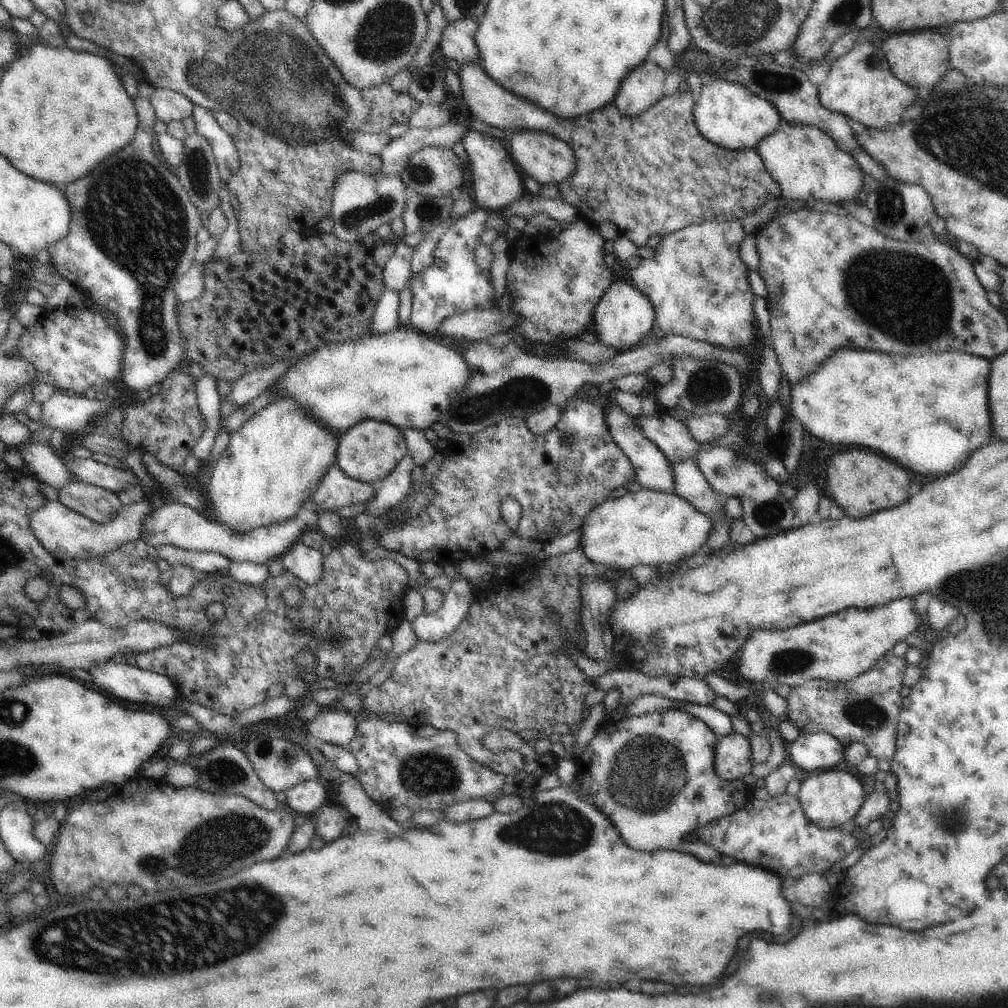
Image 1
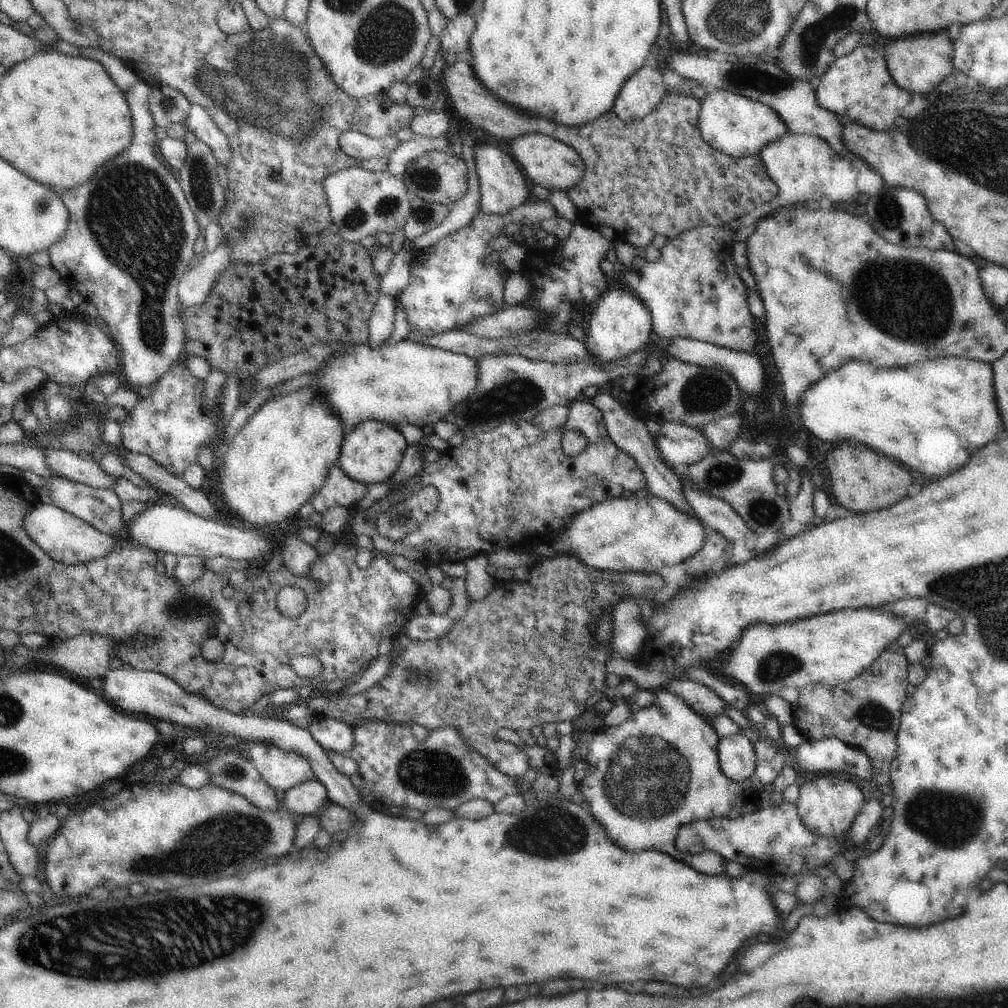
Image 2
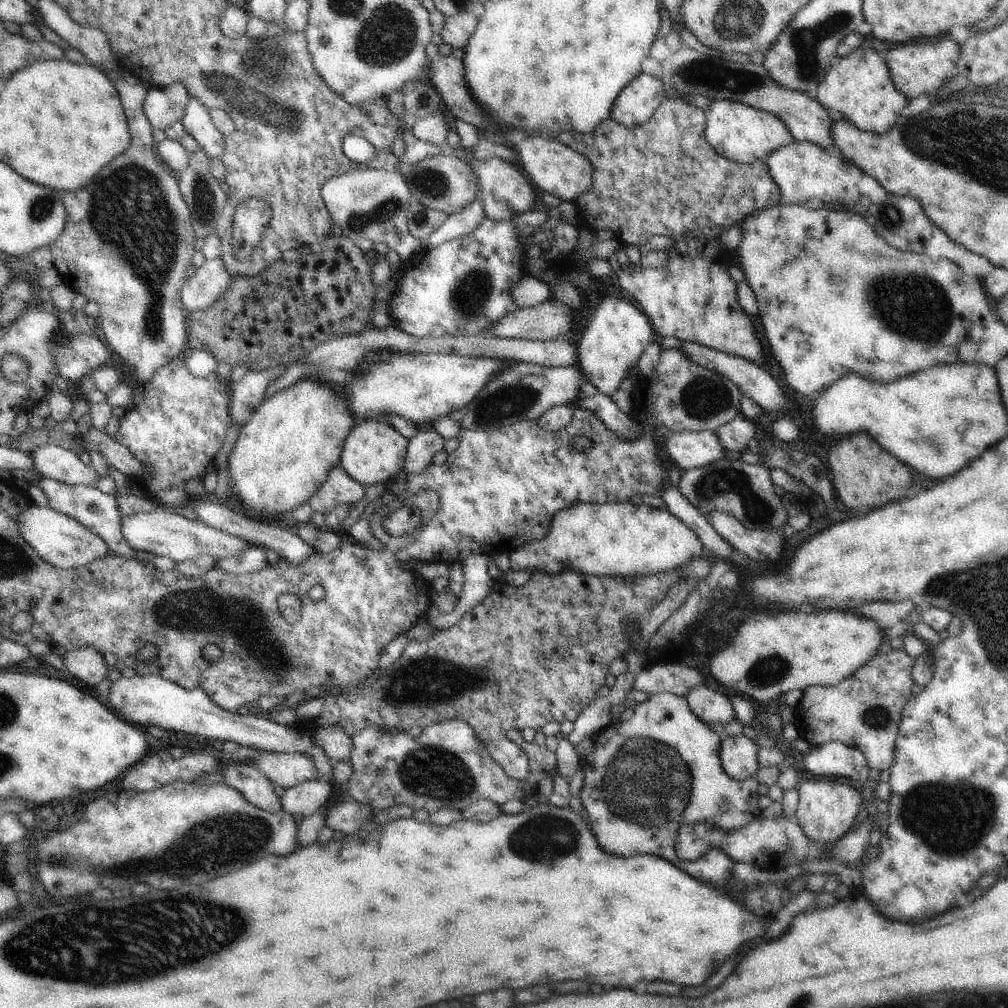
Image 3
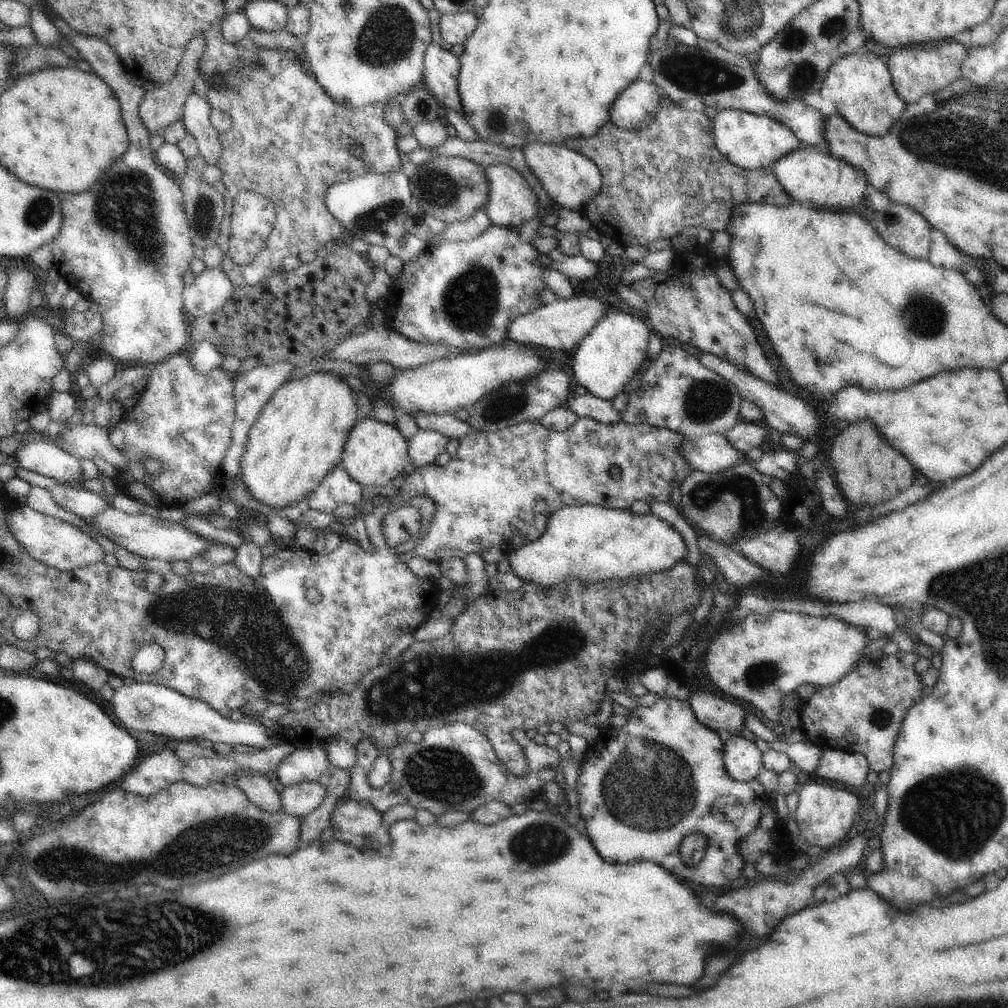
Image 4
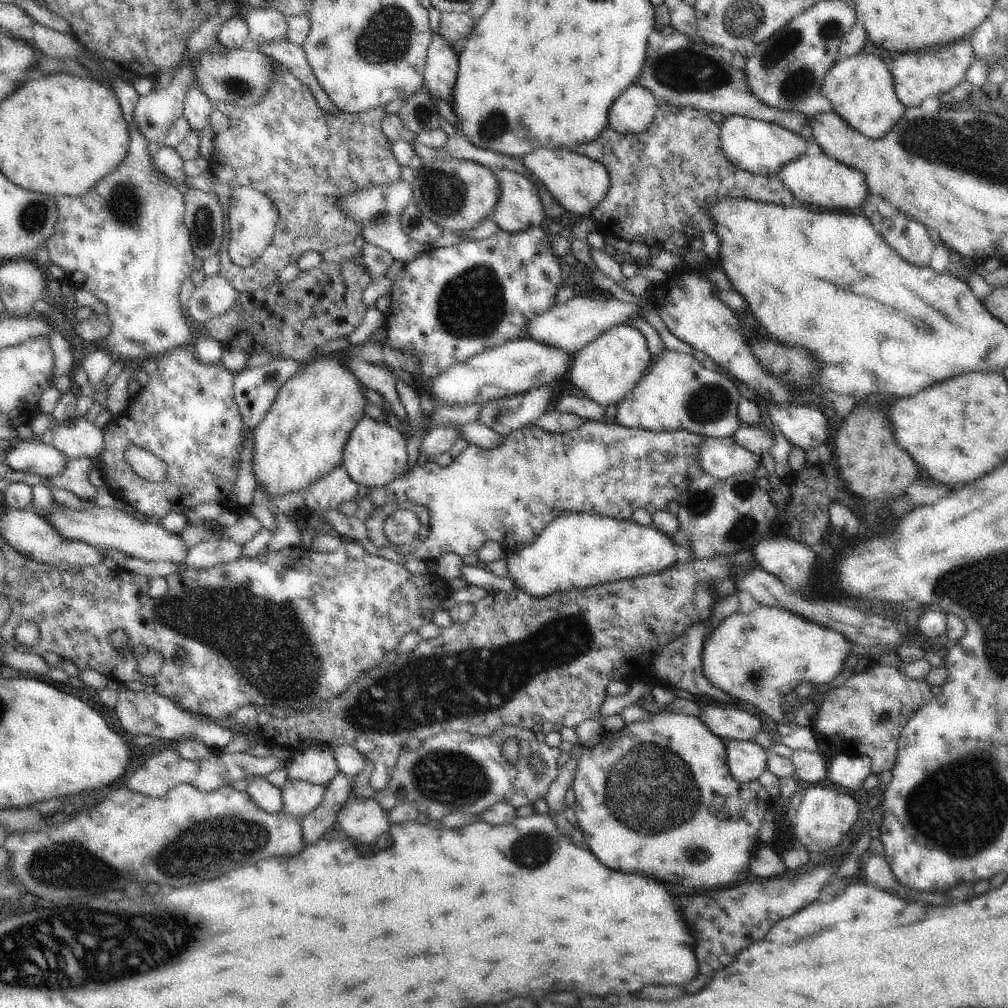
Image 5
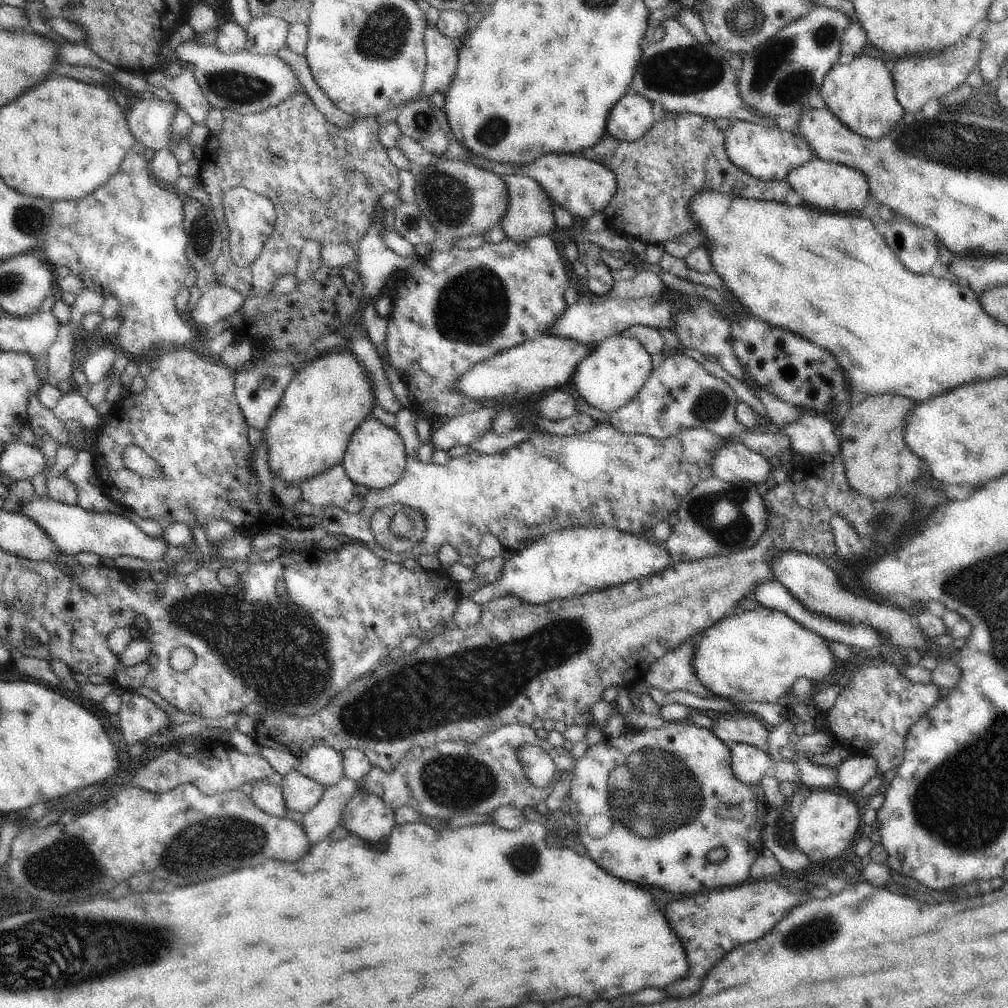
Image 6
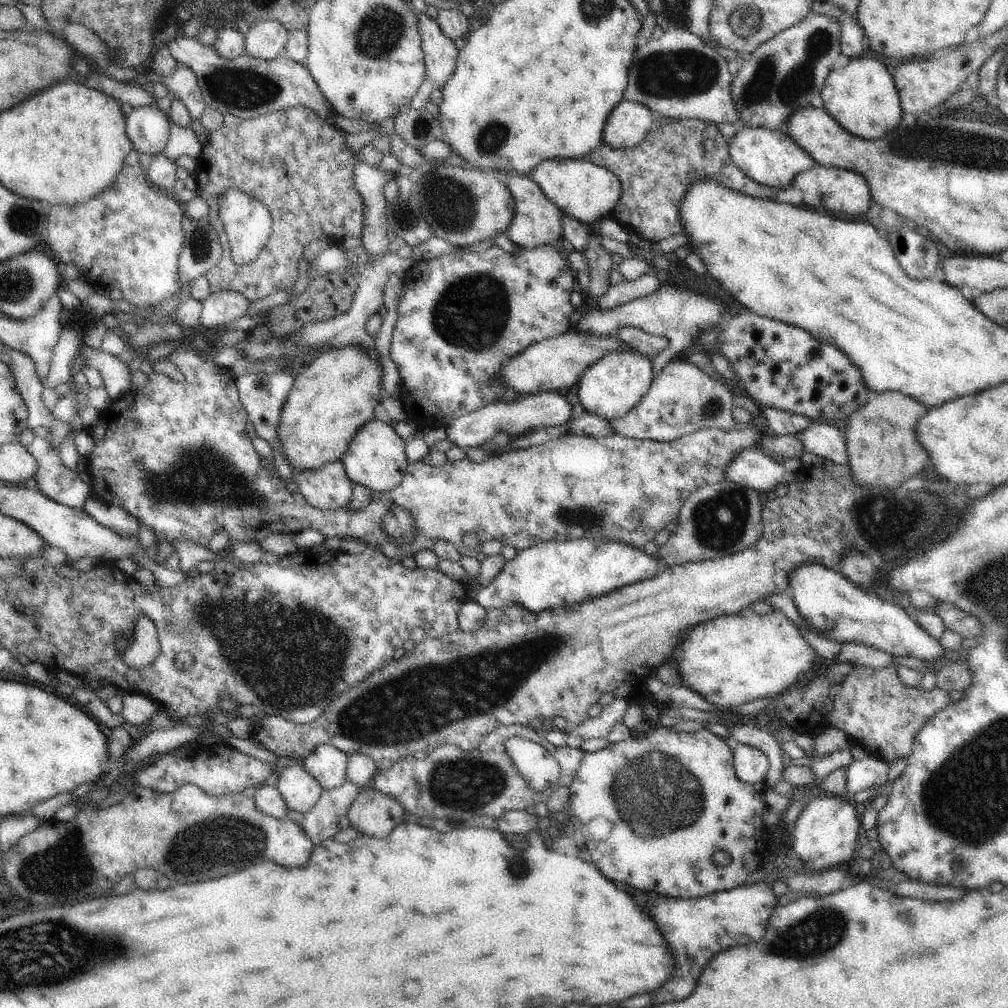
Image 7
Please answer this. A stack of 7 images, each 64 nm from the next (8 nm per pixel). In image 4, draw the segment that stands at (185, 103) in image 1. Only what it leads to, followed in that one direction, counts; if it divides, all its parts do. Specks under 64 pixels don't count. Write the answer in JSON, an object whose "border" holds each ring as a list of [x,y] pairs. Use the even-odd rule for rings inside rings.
{"border":[[[196,34],[186,46],[186,52],[180,61],[174,78],[166,84],[152,85],[146,89],[144,98],[140,102],[138,116],[140,116],[140,120],[146,126],[150,136],[158,135],[164,137],[166,129],[183,117],[186,99],[194,90],[194,84],[196,84],[196,79],[200,74],[198,72],[198,64],[200,64],[200,58],[204,54],[204,48],[206,48],[206,36],[204,34]]]}

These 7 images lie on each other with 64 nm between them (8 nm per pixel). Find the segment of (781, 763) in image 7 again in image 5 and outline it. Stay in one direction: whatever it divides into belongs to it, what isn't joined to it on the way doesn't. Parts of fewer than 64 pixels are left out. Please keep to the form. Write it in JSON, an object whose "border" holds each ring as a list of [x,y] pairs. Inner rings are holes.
{"border":[[[700,701],[699,709],[700,720],[721,739],[727,738],[728,740],[754,741],[755,736],[762,732],[762,724],[758,716],[756,716],[756,712],[736,707],[733,705],[732,701],[729,701],[726,705]]]}

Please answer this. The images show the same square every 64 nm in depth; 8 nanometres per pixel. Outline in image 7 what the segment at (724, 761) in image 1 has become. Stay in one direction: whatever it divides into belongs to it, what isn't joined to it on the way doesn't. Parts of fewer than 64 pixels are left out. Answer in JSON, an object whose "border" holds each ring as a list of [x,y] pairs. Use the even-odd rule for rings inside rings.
{"border":[[[734,742],[733,760],[736,776],[745,783],[766,781],[771,770],[769,758],[755,746]]]}

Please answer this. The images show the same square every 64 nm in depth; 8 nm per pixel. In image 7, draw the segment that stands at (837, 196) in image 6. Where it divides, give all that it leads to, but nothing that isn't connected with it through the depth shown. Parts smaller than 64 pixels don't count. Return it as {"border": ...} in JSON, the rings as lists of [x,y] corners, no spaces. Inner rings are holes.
{"border":[[[814,163],[806,172],[796,176],[792,186],[802,192],[802,206],[812,208],[824,208],[828,212],[840,212],[848,216],[860,216],[866,213],[871,204],[871,192],[864,176],[857,172],[836,168],[833,166],[822,166]]]}

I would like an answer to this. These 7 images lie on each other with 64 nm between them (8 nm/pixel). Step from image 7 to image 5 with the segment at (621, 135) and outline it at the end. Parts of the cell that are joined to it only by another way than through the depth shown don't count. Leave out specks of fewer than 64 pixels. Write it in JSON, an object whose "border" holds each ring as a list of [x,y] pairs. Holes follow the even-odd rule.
{"border":[[[634,83],[610,107],[610,128],[624,136],[640,136],[650,128],[660,107],[661,103],[648,88]]]}

